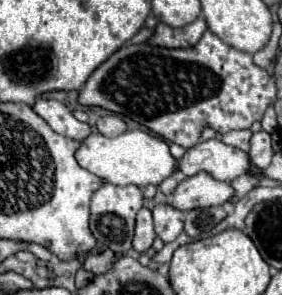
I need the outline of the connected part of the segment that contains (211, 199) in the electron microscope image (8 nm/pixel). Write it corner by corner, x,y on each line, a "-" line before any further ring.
199,173
195,177
187,177
173,191
171,205
179,211
191,211
197,207
213,207
223,205
233,197
233,187
229,183
213,179
209,173

